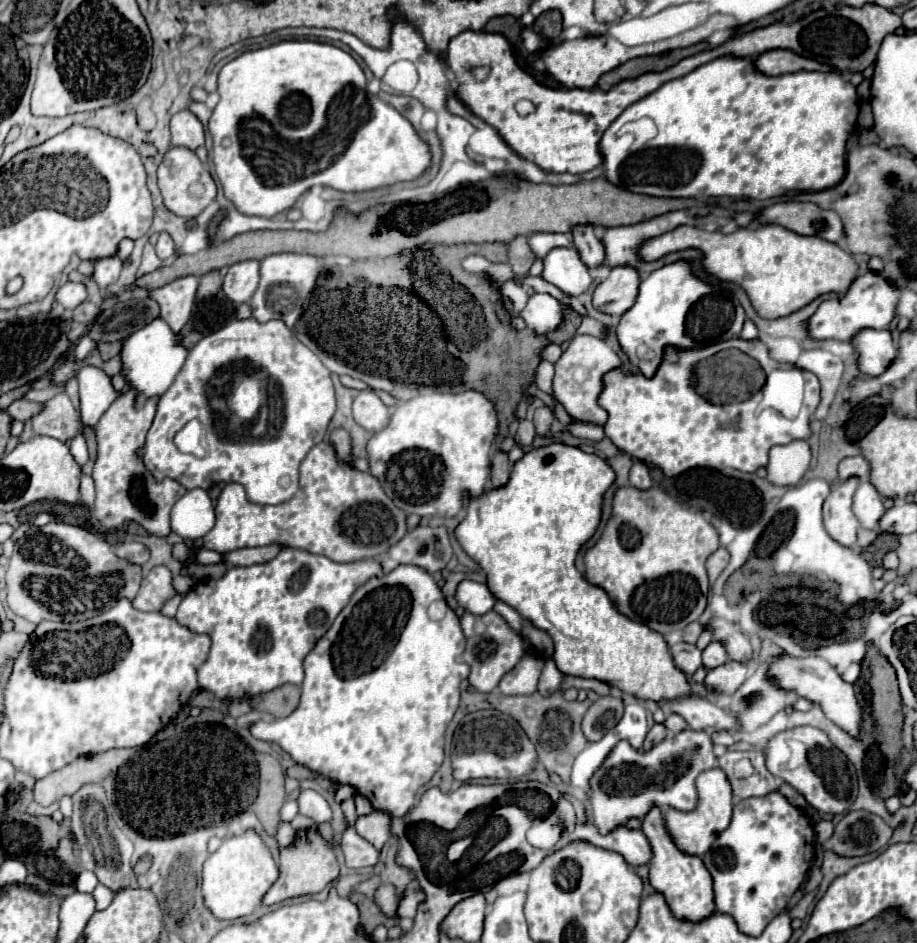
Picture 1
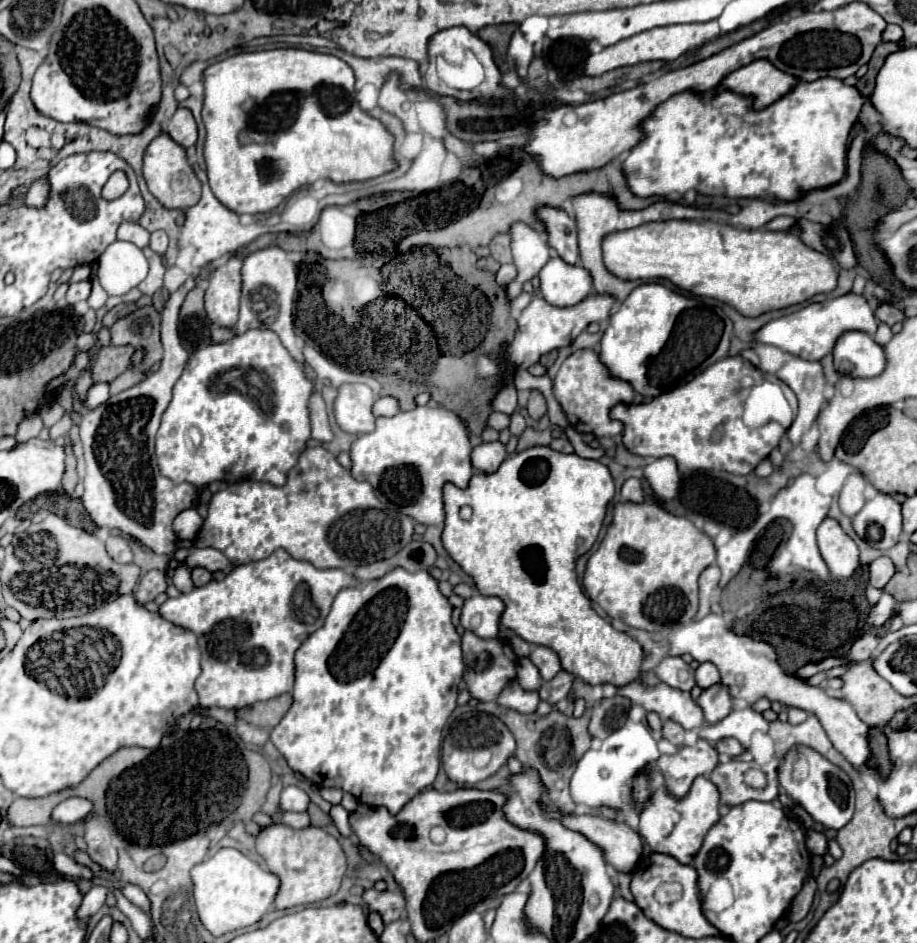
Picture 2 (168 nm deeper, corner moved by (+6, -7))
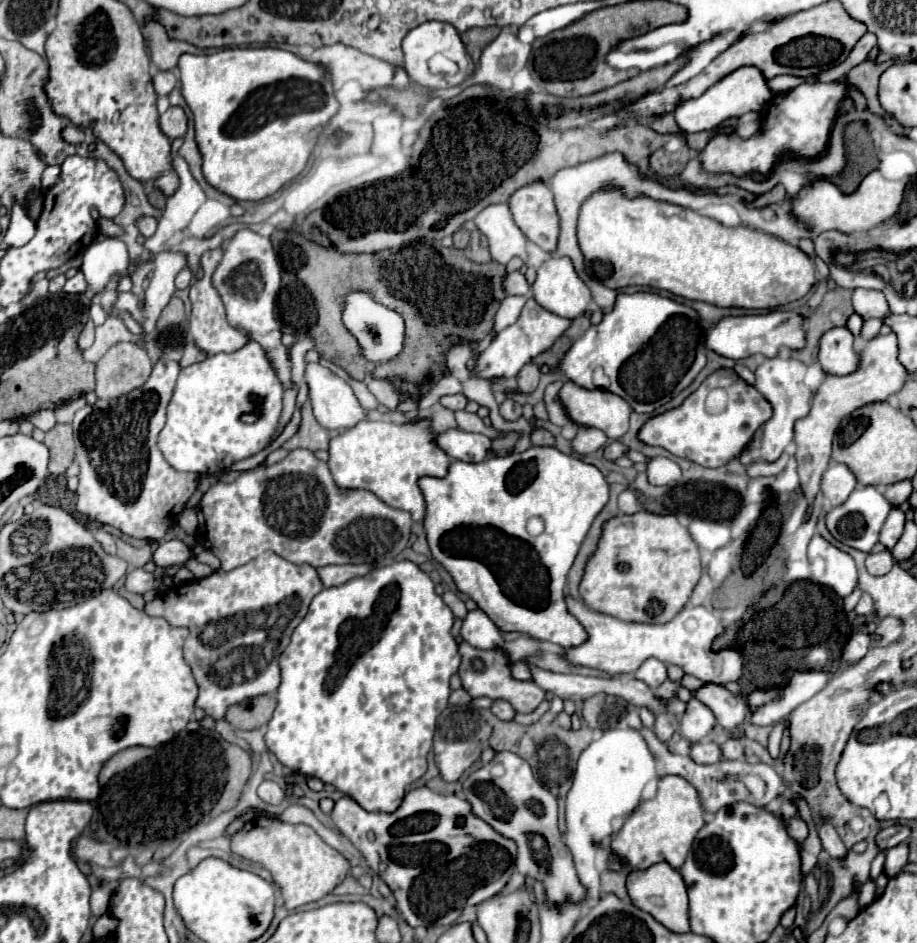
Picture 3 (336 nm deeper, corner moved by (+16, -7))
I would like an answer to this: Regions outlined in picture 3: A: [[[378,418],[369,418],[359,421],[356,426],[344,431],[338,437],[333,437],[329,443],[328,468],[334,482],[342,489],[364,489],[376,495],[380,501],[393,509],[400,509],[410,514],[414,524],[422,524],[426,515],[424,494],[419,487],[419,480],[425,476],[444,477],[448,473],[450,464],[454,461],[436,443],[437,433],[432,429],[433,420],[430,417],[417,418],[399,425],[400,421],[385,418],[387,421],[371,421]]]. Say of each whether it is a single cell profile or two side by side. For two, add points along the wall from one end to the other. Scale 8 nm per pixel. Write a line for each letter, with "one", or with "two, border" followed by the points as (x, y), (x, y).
A: one

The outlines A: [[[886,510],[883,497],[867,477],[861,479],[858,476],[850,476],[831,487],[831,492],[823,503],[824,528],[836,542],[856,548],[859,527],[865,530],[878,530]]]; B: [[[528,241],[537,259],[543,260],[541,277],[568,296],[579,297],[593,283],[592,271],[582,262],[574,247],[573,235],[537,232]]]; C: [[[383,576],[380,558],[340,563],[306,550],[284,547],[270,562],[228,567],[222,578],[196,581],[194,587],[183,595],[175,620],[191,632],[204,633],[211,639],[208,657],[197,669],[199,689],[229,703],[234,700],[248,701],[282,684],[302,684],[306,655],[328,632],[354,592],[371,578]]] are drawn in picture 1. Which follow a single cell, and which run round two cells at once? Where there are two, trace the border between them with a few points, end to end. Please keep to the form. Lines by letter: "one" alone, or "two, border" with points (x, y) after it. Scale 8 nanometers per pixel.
A: two, border (861, 479), (855, 489), (851, 504), (851, 509), (859, 526)
B: two, border (573, 247), (554, 247), (543, 259)
C: one

